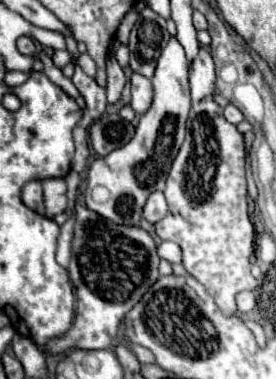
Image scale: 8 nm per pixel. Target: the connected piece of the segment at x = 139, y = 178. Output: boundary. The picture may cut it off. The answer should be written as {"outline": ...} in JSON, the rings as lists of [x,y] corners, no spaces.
{"outline":[[[171,37],[167,47],[161,51],[161,57],[157,59],[157,69],[151,81],[155,89],[153,105],[145,115],[141,115],[133,139],[127,145],[111,151],[109,155],[95,159],[87,171],[85,203],[89,209],[93,209],[95,213],[101,213],[105,219],[113,223],[125,223],[125,225],[139,223],[141,209],[147,197],[153,191],[165,189],[169,167],[183,143],[185,121],[191,109],[189,61],[177,37]]]}

